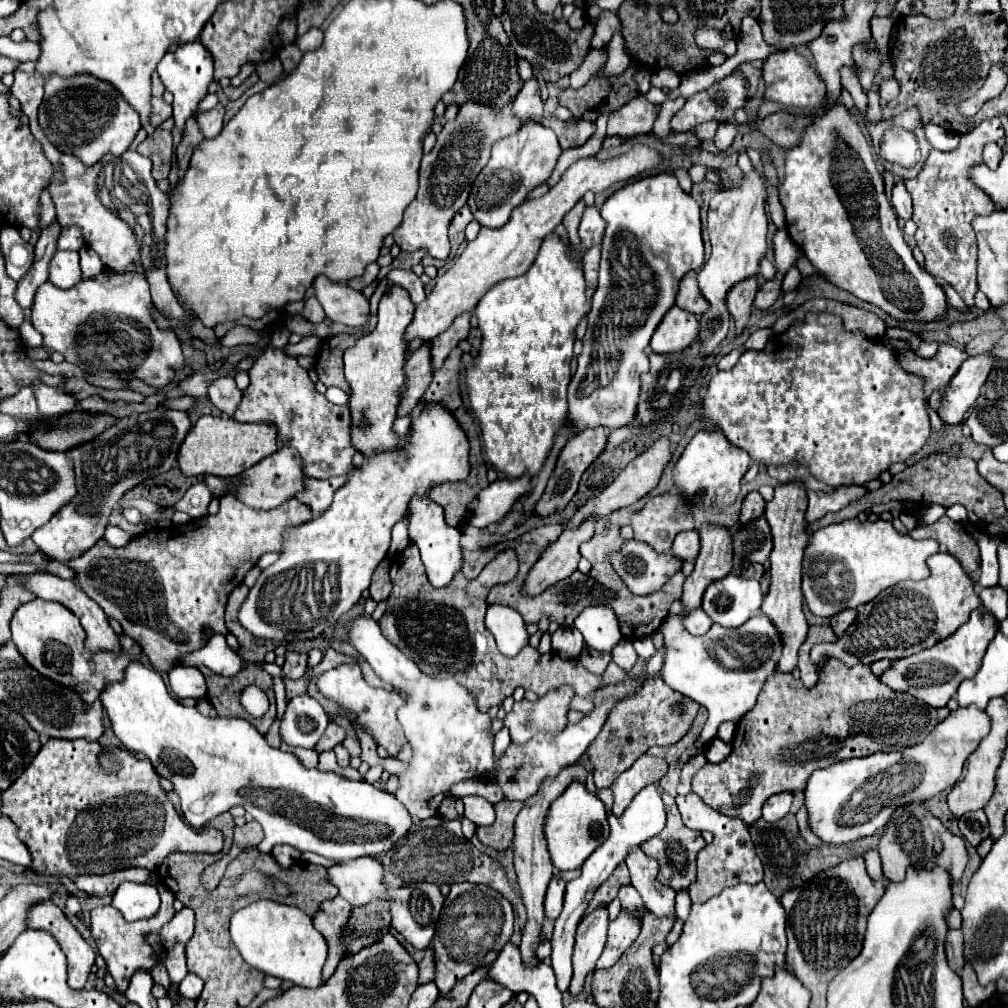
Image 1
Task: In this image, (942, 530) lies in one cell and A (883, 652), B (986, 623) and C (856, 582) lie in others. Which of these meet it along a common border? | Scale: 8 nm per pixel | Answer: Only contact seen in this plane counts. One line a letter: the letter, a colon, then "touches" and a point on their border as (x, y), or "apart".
A: touches (958, 561)
B: apart
C: touches (926, 538)

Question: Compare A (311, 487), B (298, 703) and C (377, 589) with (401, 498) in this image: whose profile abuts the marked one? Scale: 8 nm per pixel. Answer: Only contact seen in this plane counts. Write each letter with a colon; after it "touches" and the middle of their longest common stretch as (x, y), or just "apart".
A: touches (333, 498)
B: apart
C: touches (374, 571)

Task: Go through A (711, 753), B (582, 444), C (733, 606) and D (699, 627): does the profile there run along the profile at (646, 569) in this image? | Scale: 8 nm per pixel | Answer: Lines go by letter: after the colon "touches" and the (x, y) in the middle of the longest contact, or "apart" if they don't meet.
A: apart
B: apart
C: apart
D: apart

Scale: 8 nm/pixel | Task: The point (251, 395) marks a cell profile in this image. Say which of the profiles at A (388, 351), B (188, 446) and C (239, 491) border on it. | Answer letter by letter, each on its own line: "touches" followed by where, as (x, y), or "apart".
A: touches (350, 431)
B: touches (260, 421)
C: touches (299, 457)

